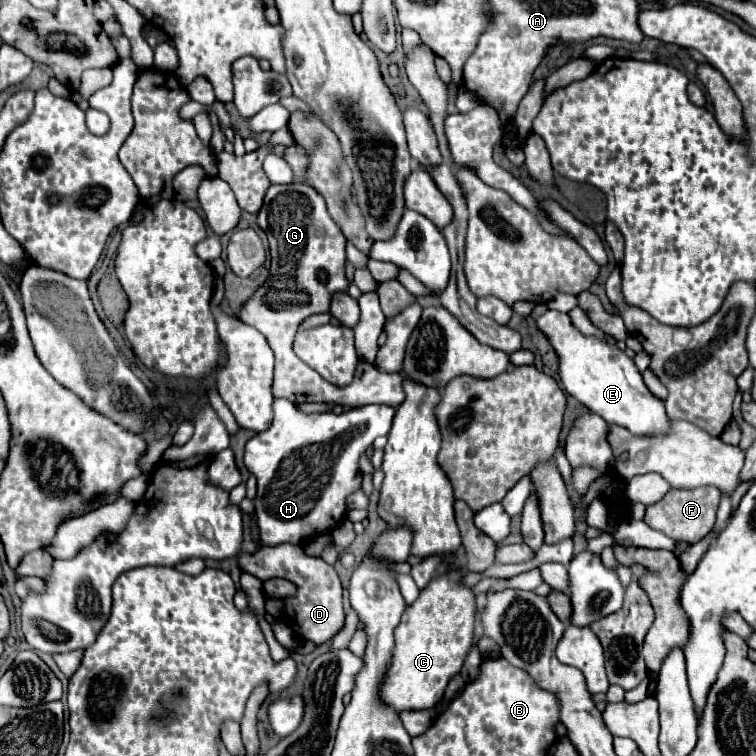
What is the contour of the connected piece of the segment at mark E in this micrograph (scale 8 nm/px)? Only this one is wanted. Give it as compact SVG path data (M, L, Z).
M546 310L542 316L538 316L536 328L548 338L558 356L558 376L564 390L580 404L600 414L608 424L624 426L638 436L660 434L668 430L664 402L648 392L636 364L618 346L594 336L584 336L570 322L568 314L562 314L558 310Z

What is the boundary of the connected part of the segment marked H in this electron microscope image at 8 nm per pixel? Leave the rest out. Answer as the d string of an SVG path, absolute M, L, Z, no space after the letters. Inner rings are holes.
M282 398L274 400L274 420L266 432L256 434L246 444L244 462L248 470L258 480L258 496L254 500L256 518L260 528L260 540L266 546L276 544L304 544L310 538L322 536L338 526L346 516L346 498L362 484L362 472L358 468L358 458L366 448L378 438L386 436L392 428L392 418L396 414L394 406L374 404L362 406L344 414L304 414L292 402Z

